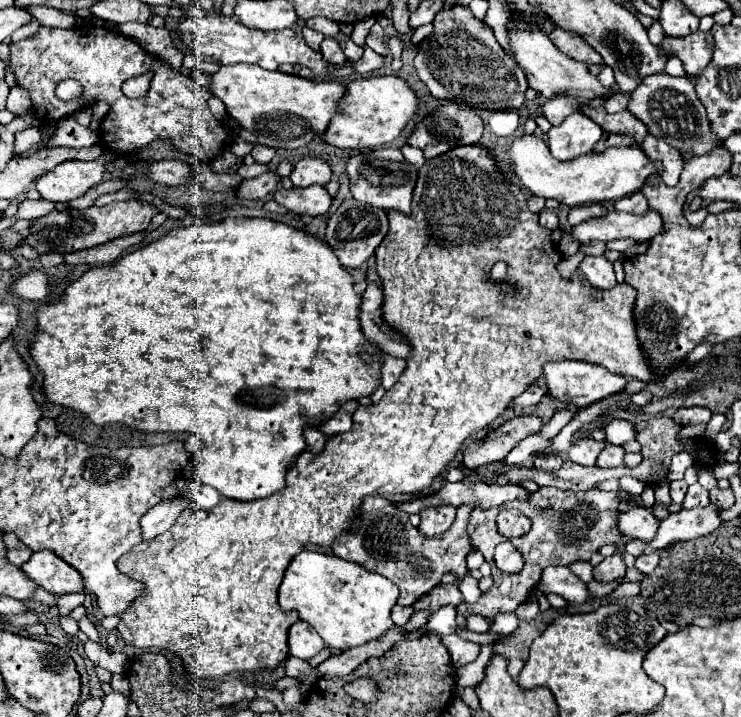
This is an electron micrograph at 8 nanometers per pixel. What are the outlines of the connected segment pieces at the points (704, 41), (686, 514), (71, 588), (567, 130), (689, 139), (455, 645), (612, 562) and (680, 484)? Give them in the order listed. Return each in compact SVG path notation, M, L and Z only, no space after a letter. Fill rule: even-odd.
M696 30L696 32L688 34L688 36L684 36L684 38L664 36L658 50L664 56L678 56L682 60L686 76L694 78L712 60L714 38L712 38L710 32L702 32L702 30Z
M708 504L704 508L680 510L678 514L670 514L660 522L656 538L652 540L652 544L646 544L646 550L642 554L652 554L654 550L666 548L672 542L706 536L714 532L720 524L722 524L720 510L714 504Z
M48 550L34 552L28 562L22 564L24 574L34 580L40 588L48 590L50 594L68 594L68 592L82 592L82 576L64 560L56 558L56 554Z
M582 112L570 114L560 126L548 130L548 148L556 160L572 160L592 152L602 128Z
M652 74L652 76L646 76L630 96L632 100L630 100L628 110L648 126L648 132L652 136L668 140L668 144L672 144L676 150L682 150L682 152L692 150L696 156L702 156L708 150L722 146L716 140L716 134L710 130L706 108L698 100L690 78Z
M442 634L440 638L446 642L446 648L448 648L450 656L452 656L454 668L460 668L460 666L464 666L468 662L474 662L478 658L478 654L480 654L478 644L468 642L468 640L464 640L464 638L456 636L456 634Z
M618 548L618 552L616 552L614 556L604 558L604 560L594 568L594 580L608 584L608 582L614 582L614 580L618 580L618 578L622 578L622 576L626 574L626 564L622 562L620 552L622 552L622 548Z
M684 480L672 482L672 484L670 484L670 498L672 498L672 502L674 502L674 504L682 504L686 490L688 490L688 484L686 484Z

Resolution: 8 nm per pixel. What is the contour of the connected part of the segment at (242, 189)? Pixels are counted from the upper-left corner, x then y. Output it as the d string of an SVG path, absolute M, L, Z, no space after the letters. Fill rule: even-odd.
M264 172L262 176L250 178L250 180L242 180L242 184L236 190L236 196L242 200L258 200L258 198L266 198L268 194L272 194L278 188L278 174L274 172Z

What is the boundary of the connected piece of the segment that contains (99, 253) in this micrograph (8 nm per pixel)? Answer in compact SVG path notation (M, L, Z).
M140 232L140 234L132 234L132 236L122 236L122 238L116 238L116 240L110 240L106 244L100 244L100 246L94 246L94 248L88 248L88 250L80 250L80 252L72 252L72 254L66 254L64 256L64 262L70 264L70 266L76 266L76 264L88 264L88 266L100 266L100 264L108 264L112 260L116 260L124 250L128 250L130 246L142 242L146 234Z

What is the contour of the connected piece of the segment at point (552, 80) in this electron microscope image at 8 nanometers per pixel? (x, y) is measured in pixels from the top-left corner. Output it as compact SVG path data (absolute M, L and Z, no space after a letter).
M514 16L506 22L506 30L508 30L510 50L514 52L516 64L526 74L528 88L534 88L538 94L542 92L544 98L554 98L556 94L558 96L568 94L568 96L576 96L580 100L590 100L590 98L602 98L602 96L610 94L610 90L602 88L600 82L596 80L596 76L592 76L588 72L586 64L572 60L570 56L564 56L556 46L552 46L548 36L542 30L538 30L534 24L520 22L518 16Z

